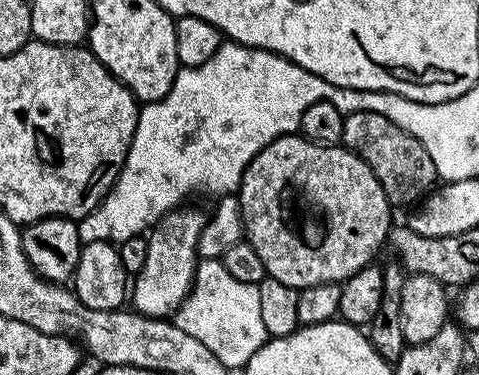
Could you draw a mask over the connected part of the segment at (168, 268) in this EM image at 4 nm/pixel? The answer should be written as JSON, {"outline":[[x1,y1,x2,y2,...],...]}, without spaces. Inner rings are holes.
{"outline":[[179,207,164,214,153,229,149,230,146,237,148,255,144,259,144,267,140,267,132,281,133,312,143,313,145,317,166,319,181,307,186,296,190,294,200,260,200,231,204,231,207,214,198,209,186,208,190,207]]}

